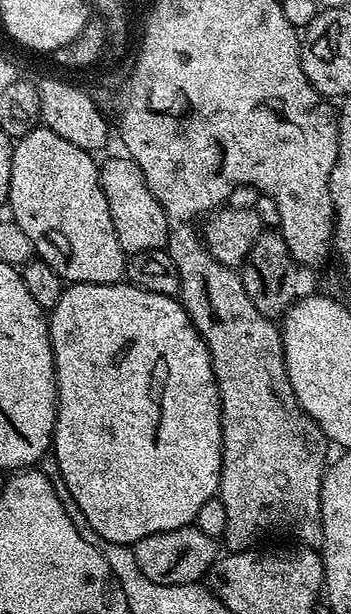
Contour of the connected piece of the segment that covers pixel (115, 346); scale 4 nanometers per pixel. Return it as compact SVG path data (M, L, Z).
M68 284L62 298L50 309L48 333L56 363L56 429L52 432L51 454L58 460L58 470L66 487L94 530L110 543L134 546L143 536L166 530L189 527L195 521L202 502L213 499L220 491L222 466L222 418L220 391L214 378L212 359L200 331L192 325L188 312L176 296L146 291L136 284Z

